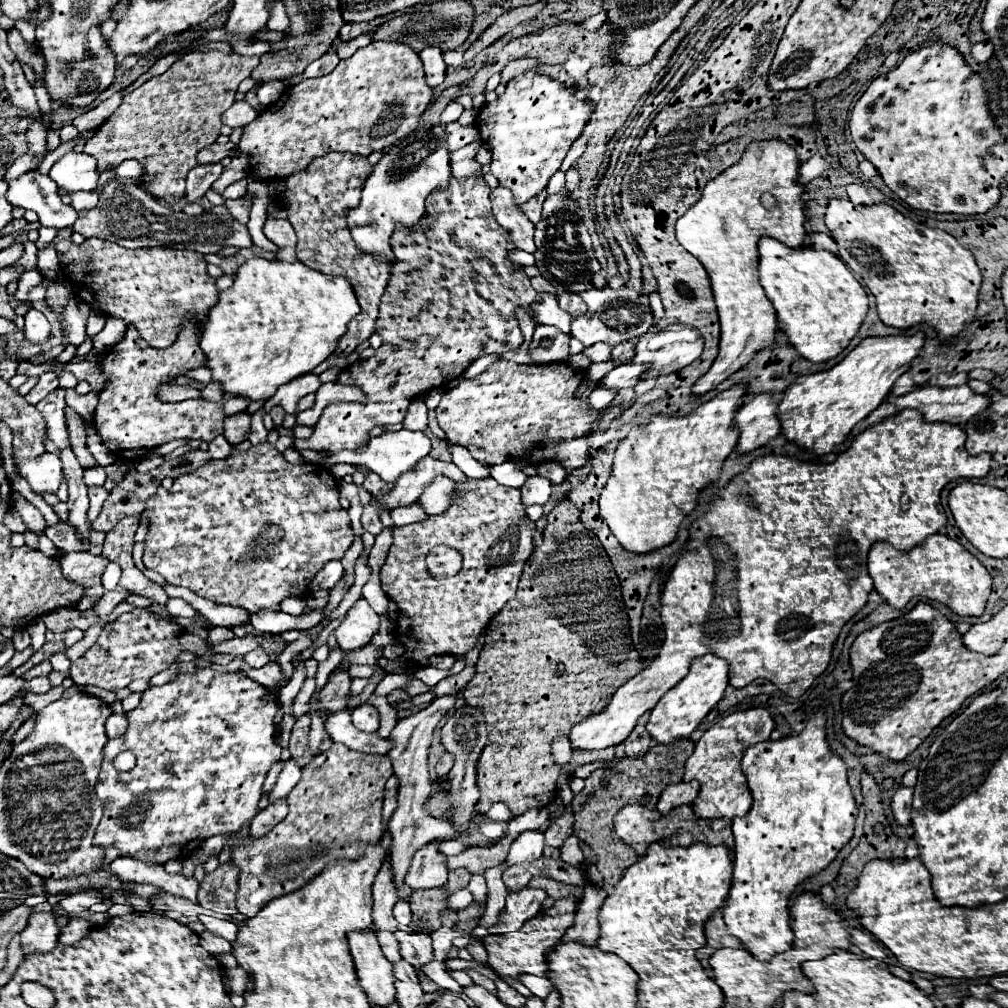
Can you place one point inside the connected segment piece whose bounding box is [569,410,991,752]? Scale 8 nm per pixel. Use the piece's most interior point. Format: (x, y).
(776, 568)

